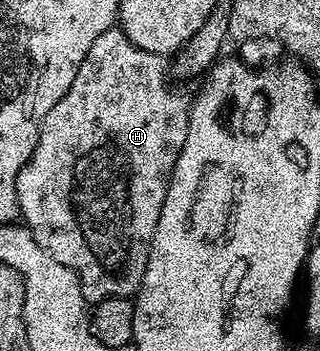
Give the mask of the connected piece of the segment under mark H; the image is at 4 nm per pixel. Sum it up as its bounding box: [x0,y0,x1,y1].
[17,25,191,305]

